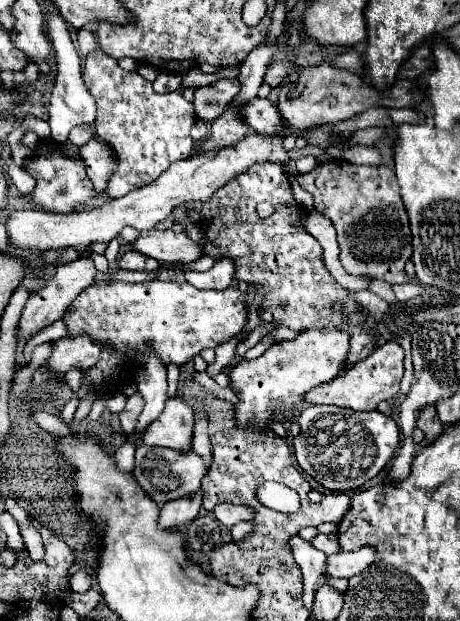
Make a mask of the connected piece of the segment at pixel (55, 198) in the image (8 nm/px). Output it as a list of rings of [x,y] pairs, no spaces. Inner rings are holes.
[[[40,143],[38,155],[28,161],[26,171],[36,179],[36,189],[28,195],[28,199],[44,211],[72,213],[76,209],[76,205],[94,197],[94,187],[92,187],[92,181],[86,175],[84,161],[74,161],[74,159],[62,157],[58,145],[52,145],[52,147],[44,145],[42,147],[42,143]]]

